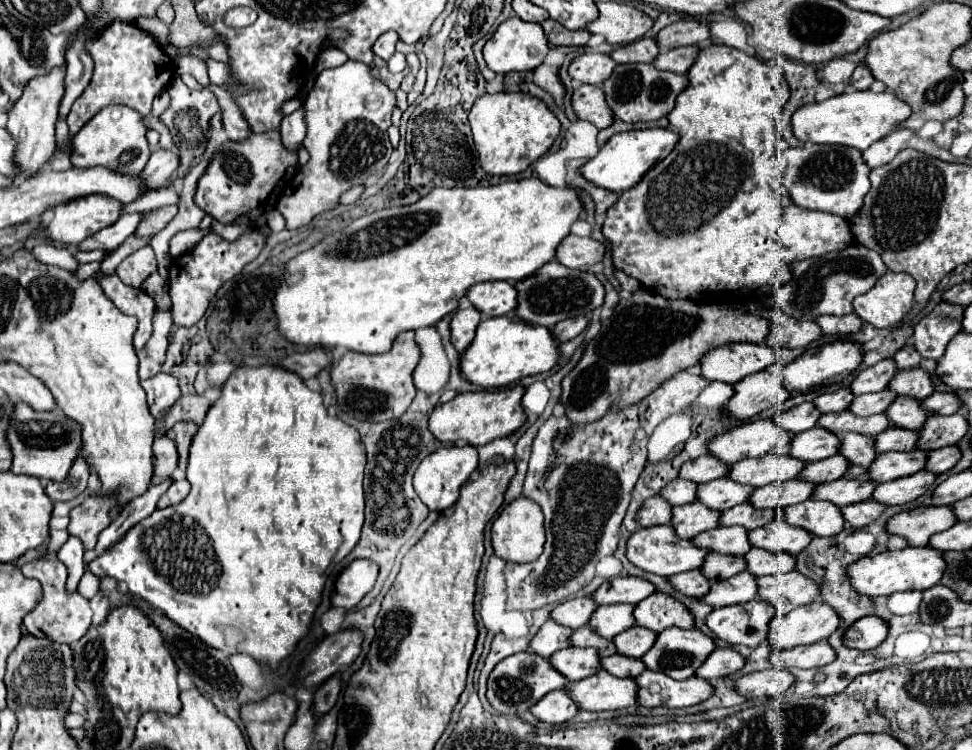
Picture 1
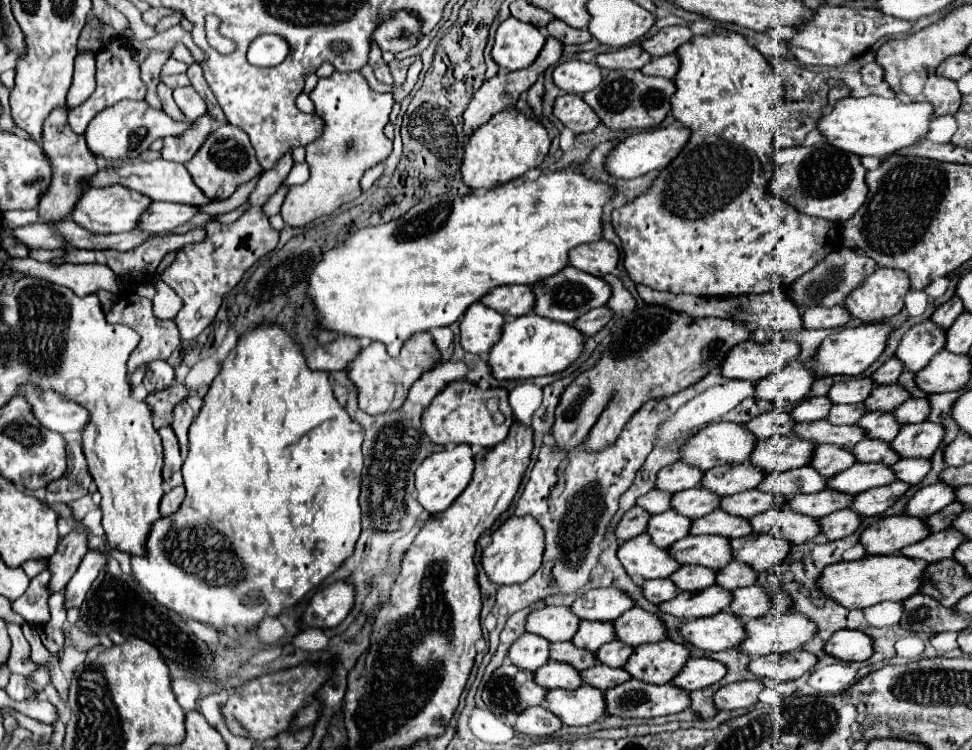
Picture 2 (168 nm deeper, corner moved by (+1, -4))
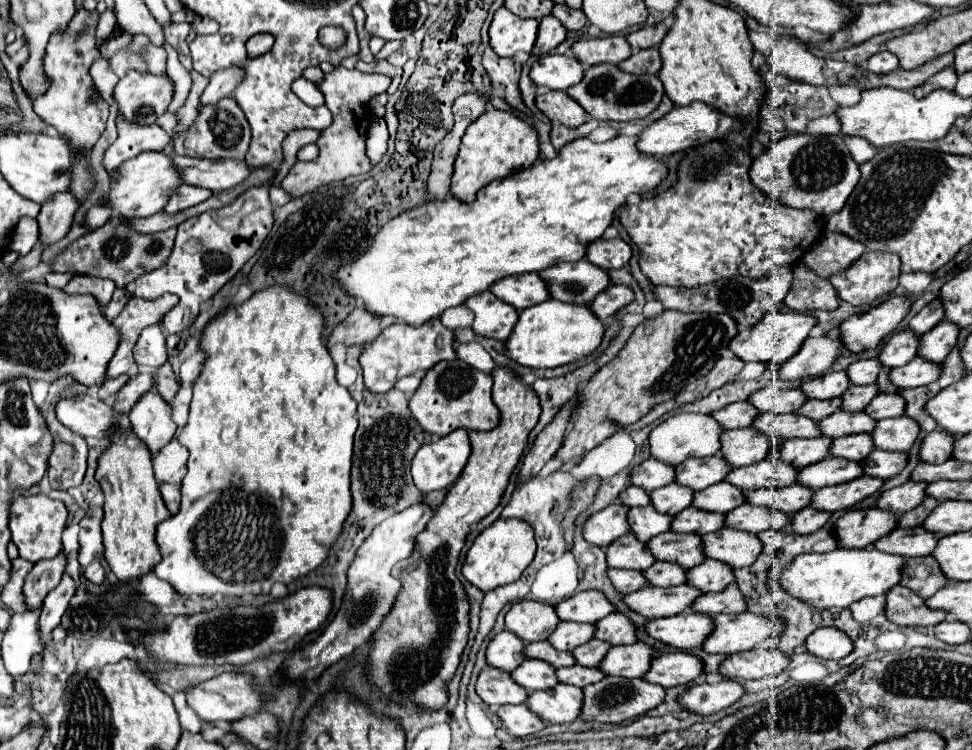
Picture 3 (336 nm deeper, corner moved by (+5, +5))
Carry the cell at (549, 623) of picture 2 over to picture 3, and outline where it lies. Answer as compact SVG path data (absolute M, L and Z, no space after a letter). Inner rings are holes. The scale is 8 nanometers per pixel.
M518 601L506 613L506 629L524 639L524 643L544 641L560 623L556 609L540 601Z

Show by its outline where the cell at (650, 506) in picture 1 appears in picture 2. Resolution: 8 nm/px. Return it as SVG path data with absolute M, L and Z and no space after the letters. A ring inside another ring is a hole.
M634 506L632 510L628 510L622 516L622 520L616 524L616 528L614 528L616 540L618 542L626 542L626 540L630 540L630 538L646 532L648 518L650 518L650 514L646 510L642 510L640 506Z

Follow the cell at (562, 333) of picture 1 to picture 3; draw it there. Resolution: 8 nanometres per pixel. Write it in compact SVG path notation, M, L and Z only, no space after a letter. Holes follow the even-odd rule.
M610 285L608 289L604 289L592 303L592 313L604 321L608 317L612 317L616 311L620 311L622 307L626 307L632 301L632 289L626 285Z

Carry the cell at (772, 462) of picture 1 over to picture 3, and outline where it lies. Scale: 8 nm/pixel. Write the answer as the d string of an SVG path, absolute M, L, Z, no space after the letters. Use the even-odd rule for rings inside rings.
M720 453L704 459L688 459L676 465L676 483L686 485L694 491L702 491L710 485L716 485L726 479L734 467L720 457Z

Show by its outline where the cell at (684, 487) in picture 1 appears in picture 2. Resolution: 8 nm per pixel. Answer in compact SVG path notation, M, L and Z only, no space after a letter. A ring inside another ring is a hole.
M650 490L648 494L640 496L636 504L640 504L644 510L648 510L650 514L660 514L666 512L670 508L670 494L668 492L660 492L660 490Z

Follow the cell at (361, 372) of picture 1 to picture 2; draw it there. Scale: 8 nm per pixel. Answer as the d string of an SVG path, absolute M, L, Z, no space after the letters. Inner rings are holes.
M414 334L400 350L396 358L392 358L382 342L372 342L366 346L352 362L350 366L350 380L358 386L358 406L360 410L368 414L384 414L398 410L406 396L410 386L428 370L432 370L436 364L442 362L442 354L438 352L434 340L430 334Z

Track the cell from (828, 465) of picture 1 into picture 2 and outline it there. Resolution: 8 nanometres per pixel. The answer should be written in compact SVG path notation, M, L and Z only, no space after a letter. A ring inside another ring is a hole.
M802 466L786 472L774 472L766 474L764 482L760 482L758 490L772 492L772 494L784 494L784 498L792 498L794 494L808 494L808 492L820 492L826 488L826 480L822 474L818 474L812 466Z

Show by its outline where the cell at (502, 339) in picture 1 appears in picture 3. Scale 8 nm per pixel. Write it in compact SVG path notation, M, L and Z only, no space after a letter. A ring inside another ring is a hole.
M546 299L534 307L520 311L514 331L506 339L504 355L518 365L540 369L574 363L592 353L604 335L604 323L590 313L588 305L568 305L556 299Z

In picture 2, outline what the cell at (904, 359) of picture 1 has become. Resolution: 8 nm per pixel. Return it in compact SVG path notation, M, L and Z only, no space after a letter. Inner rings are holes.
M890 358L890 360L886 360L874 374L872 374L872 380L876 382L876 384L894 384L896 380L898 380L898 376L902 374L902 364L900 364L900 360L896 360L896 358Z

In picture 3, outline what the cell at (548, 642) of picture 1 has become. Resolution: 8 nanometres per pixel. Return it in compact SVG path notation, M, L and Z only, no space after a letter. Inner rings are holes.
M502 631L490 641L486 649L486 659L488 659L488 665L492 667L514 671L526 659L524 641L516 637L512 631Z

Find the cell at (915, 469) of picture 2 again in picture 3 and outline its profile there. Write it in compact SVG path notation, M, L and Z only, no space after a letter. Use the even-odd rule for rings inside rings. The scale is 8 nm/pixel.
M874 449L870 453L870 457L866 457L866 461L862 461L864 473L880 477L880 479L890 479L890 477L898 475L906 467L906 463L908 463L908 453L882 451L882 449Z

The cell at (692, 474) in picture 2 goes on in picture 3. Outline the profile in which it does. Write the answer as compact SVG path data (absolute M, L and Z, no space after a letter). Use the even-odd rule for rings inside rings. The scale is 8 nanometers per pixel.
M654 457L646 459L636 469L632 469L632 483L648 493L672 483L674 479L676 479L676 467L664 461L656 461Z

